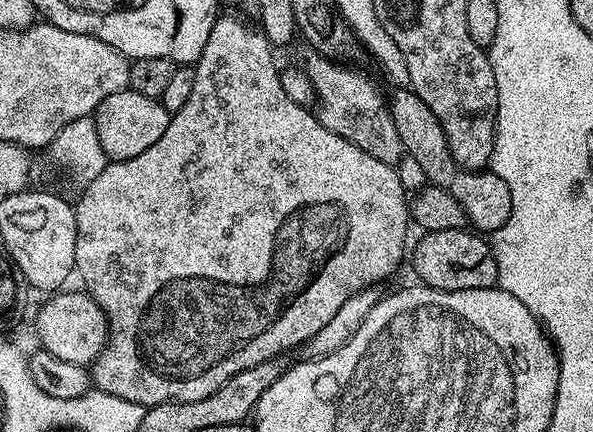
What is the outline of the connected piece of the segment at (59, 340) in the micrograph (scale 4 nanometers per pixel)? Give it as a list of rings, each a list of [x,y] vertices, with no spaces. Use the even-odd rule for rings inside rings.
[[[61,289],[50,294],[49,299],[37,311],[37,339],[40,346],[51,357],[59,357],[59,361],[71,361],[84,367],[92,365],[99,357],[109,340],[109,322],[105,320],[103,309],[84,290],[69,291]]]

